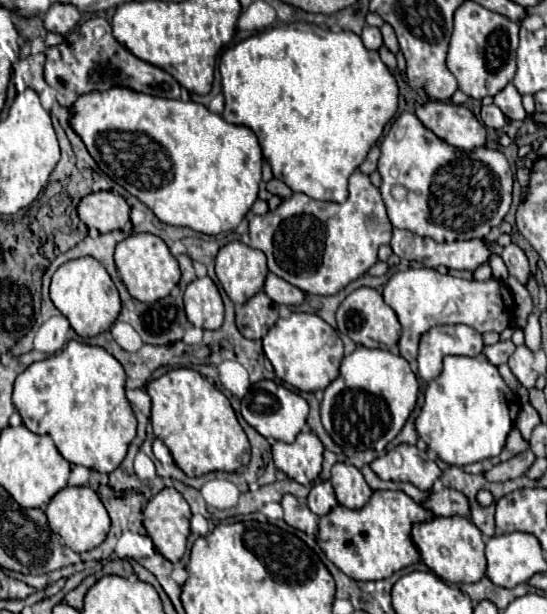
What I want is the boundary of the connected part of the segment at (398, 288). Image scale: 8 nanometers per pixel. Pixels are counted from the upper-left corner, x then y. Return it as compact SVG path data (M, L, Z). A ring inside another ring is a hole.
M427 267L393 273L389 281L383 285L381 295L385 303L395 311L401 323L401 337L397 341L397 347L401 357L405 357L411 365L415 365L417 343L421 333L425 333L433 325L465 323L475 331L479 331L481 335L489 331L501 333L505 327L511 325L515 311L513 295L497 279L465 281L451 275L441 275L435 269Z

